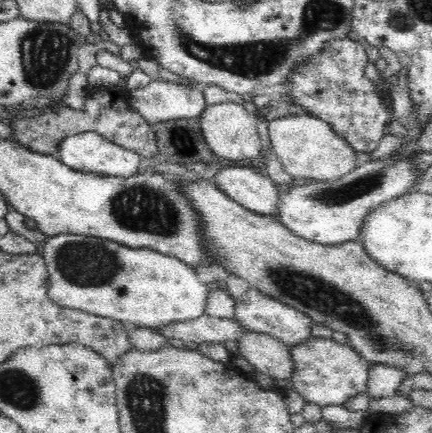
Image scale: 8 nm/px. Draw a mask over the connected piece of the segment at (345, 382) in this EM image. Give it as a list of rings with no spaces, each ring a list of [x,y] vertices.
[[[312,336],[306,342],[290,347],[294,360],[294,373],[289,388],[300,393],[306,402],[318,405],[343,405],[357,394],[368,394],[371,364],[348,343],[340,344],[328,338]]]

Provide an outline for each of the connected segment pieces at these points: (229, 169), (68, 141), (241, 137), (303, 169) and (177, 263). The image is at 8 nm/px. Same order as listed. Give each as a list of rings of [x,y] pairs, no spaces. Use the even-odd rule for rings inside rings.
[[[225,166],[214,183],[245,209],[261,215],[276,215],[280,192],[270,175],[252,167]]]
[[[92,131],[72,134],[64,138],[57,150],[56,158],[64,165],[78,172],[104,174],[128,178],[142,170],[143,160],[133,150],[128,150]]]
[[[221,102],[208,105],[199,117],[200,126],[205,136],[206,148],[218,156],[218,160],[240,161],[257,158],[262,148],[262,142],[256,123],[258,118],[248,105],[234,102]]]
[[[308,112],[271,120],[268,131],[271,150],[293,178],[304,178],[308,182],[336,182],[356,168],[356,151],[352,145],[336,133],[332,125]]]
[[[56,234],[46,238],[42,257],[48,269],[48,295],[54,303],[105,319],[112,318],[131,327],[160,328],[168,324],[196,320],[204,314],[208,294],[213,289],[213,286],[198,280],[194,267],[176,257],[160,254],[148,247],[130,248],[104,238],[82,234]]]

